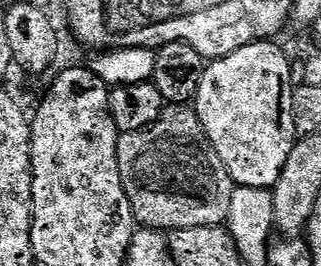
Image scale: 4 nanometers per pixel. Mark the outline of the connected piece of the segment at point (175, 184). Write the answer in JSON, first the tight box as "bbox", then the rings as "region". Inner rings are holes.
{"bbox":[117,104,237,231],"region":[[[190,104],[167,105],[161,116],[149,127],[120,133],[117,159],[125,195],[129,195],[133,215],[142,228],[170,231],[223,225],[226,222],[229,203],[233,203],[233,191],[237,186],[225,163],[221,163],[213,143],[209,143],[209,135],[205,135],[205,127],[201,127],[201,119]]]}

